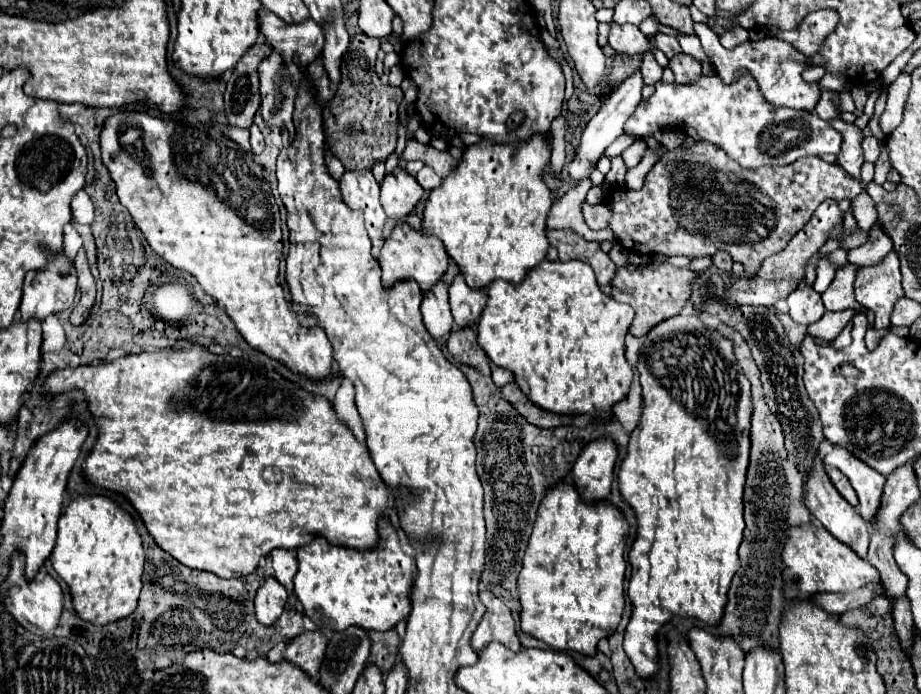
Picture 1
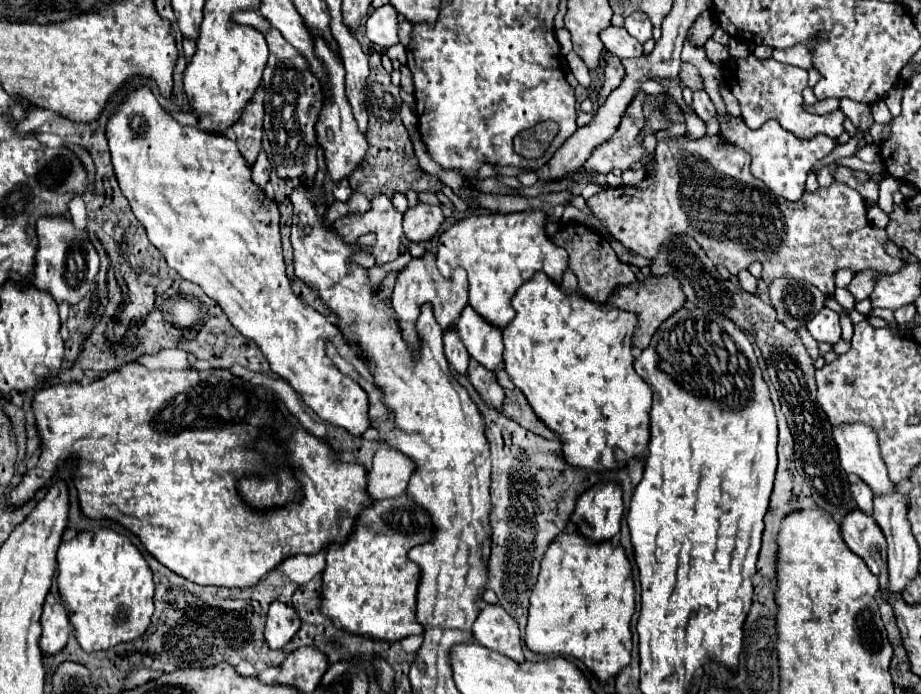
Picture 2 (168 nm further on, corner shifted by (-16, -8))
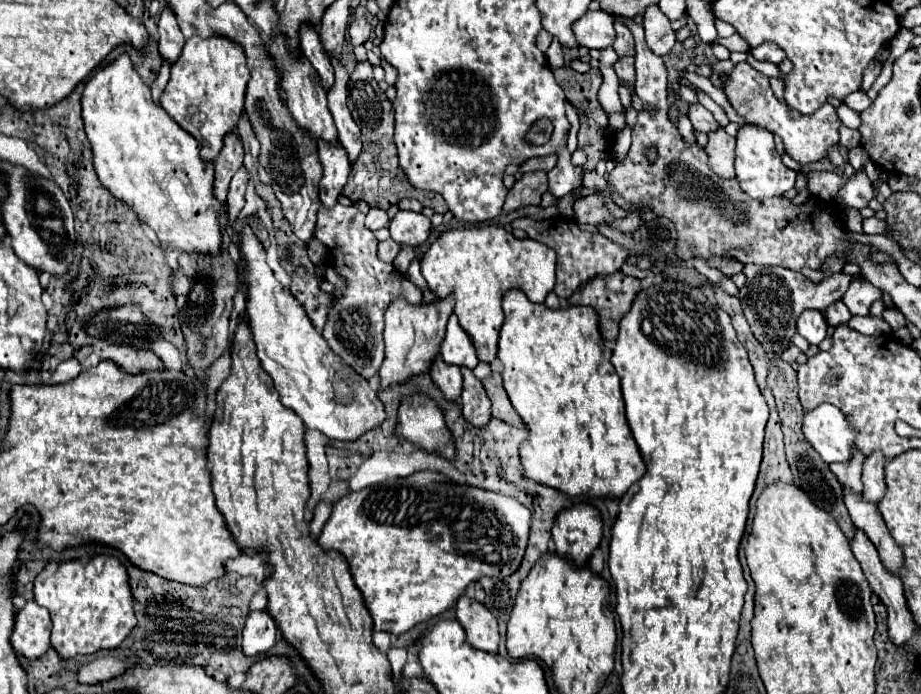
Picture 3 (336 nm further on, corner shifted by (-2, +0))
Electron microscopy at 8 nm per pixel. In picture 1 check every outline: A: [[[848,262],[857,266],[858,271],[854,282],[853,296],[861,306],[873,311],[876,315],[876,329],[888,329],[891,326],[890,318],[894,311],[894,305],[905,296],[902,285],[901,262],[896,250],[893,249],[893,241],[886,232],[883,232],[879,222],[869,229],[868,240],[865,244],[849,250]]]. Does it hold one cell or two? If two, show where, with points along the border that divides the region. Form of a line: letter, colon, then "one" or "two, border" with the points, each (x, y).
A: two, border (892, 248), (878, 263), (858, 268)

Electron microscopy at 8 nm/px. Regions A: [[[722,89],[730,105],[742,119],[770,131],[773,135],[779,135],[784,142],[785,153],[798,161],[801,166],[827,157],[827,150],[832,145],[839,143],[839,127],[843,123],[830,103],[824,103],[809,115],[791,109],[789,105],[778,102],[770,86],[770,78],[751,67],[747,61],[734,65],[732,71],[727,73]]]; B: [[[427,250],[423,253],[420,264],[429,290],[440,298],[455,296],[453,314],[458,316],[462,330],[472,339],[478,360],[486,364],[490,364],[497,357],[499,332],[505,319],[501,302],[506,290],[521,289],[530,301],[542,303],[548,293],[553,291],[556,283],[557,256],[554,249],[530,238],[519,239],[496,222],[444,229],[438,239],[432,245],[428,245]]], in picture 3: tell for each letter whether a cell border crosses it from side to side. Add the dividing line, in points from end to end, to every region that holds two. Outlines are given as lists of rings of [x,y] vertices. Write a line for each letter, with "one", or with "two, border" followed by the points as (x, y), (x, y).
A: one
B: one

